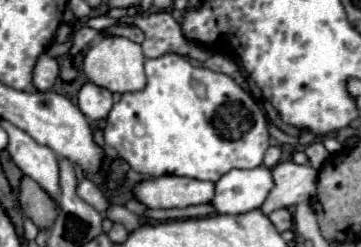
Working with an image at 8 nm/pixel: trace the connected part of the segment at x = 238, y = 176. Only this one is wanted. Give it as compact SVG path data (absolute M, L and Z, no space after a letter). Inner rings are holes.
M266 166L252 170L226 172L216 184L216 192L210 200L216 214L242 214L260 208L272 190L272 172Z

